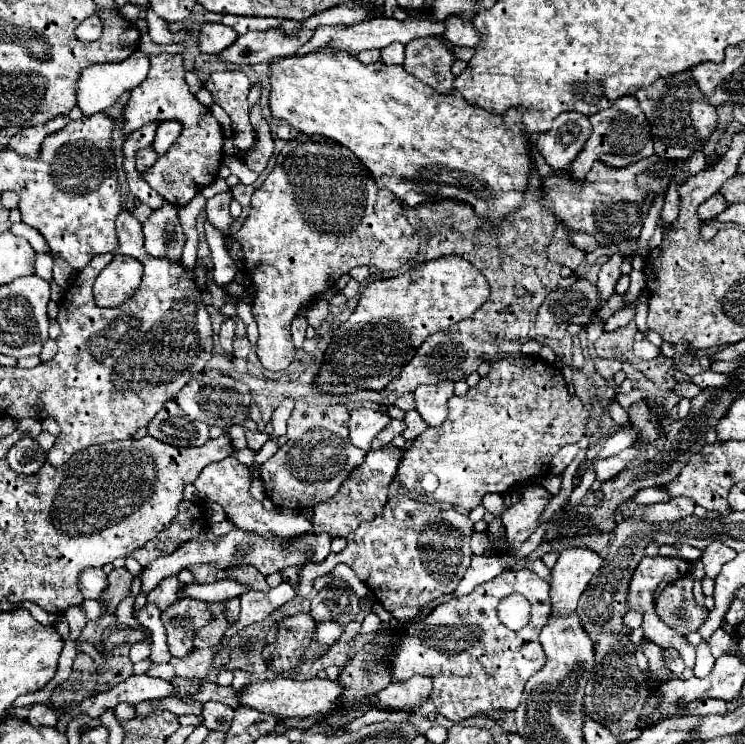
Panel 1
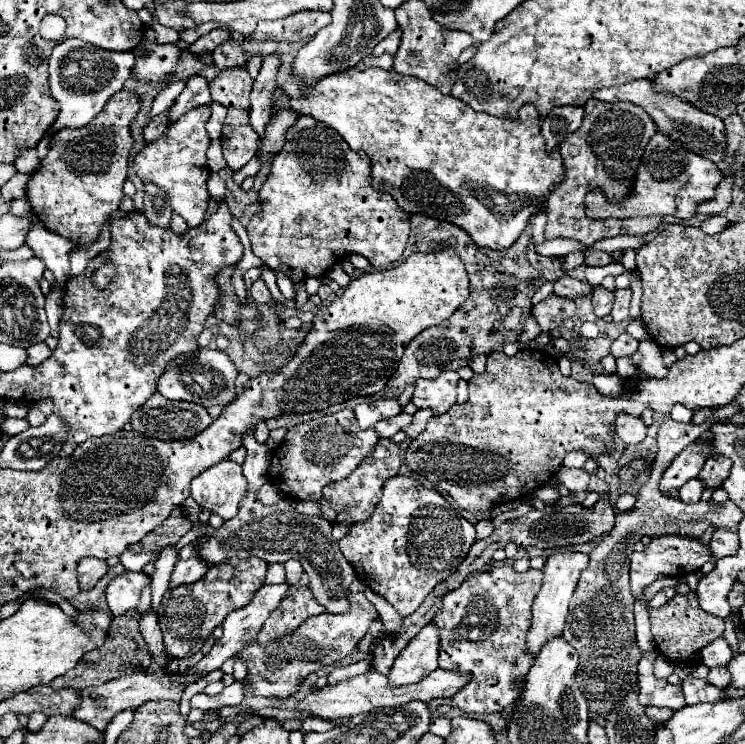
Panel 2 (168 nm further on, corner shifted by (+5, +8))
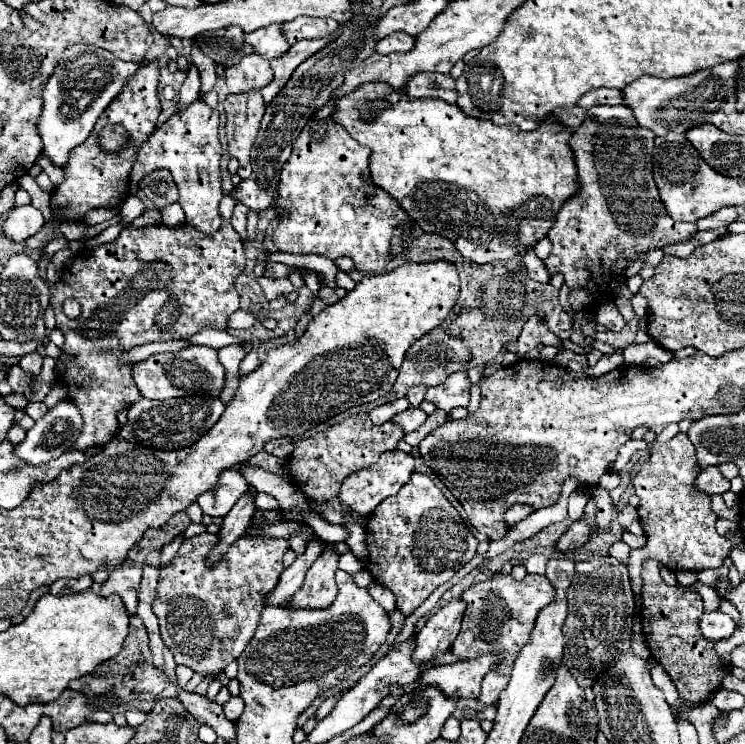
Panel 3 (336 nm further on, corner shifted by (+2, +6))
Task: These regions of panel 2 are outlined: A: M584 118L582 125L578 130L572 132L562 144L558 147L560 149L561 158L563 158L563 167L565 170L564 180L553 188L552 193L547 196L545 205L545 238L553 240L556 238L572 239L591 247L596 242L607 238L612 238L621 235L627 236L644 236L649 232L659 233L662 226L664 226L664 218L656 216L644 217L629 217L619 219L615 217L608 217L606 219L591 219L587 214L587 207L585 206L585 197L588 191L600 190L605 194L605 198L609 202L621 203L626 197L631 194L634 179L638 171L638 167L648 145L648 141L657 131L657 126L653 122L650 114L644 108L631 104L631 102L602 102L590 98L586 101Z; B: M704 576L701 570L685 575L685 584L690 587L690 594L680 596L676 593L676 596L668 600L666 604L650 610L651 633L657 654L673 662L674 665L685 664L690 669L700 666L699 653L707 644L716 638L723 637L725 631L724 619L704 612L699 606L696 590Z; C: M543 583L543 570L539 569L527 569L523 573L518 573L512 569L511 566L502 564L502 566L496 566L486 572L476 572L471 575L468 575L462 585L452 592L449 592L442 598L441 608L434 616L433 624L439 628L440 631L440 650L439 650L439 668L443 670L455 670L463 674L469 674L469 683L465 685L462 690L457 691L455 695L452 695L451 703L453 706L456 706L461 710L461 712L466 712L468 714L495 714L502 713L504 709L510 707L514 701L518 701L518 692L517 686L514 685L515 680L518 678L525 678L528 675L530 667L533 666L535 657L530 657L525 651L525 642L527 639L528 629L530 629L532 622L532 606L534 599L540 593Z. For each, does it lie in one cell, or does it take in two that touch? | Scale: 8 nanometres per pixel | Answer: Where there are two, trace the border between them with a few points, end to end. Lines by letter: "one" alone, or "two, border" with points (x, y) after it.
A: one
B: one
C: one

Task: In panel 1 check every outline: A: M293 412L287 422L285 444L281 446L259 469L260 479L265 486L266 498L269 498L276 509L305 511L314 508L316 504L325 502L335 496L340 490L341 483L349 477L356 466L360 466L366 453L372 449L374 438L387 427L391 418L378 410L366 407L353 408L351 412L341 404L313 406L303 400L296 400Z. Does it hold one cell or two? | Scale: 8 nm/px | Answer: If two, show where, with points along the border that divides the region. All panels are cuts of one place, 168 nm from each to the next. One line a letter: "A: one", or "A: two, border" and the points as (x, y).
A: two, border (350, 412), (347, 423), (347, 437), (356, 447), (366, 452)

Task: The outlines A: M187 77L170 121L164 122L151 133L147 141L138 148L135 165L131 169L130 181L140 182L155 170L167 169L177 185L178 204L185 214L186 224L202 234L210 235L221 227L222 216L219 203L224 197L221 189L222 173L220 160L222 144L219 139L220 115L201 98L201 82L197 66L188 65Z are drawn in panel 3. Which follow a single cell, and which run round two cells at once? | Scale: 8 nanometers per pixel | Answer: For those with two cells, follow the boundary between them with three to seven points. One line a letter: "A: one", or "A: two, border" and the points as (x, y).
A: two, border (200, 97), (187, 107), (174, 114)

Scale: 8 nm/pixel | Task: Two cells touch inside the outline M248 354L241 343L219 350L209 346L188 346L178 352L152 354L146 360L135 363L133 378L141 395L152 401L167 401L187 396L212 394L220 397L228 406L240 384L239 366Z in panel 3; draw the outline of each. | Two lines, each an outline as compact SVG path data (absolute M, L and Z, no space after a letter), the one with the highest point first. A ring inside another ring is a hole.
M241 343L232 346L225 346L224 348L218 350L219 360L224 364L226 371L226 379L223 391L220 392L219 395L221 403L223 403L225 407L231 403L231 399L233 399L233 395L235 395L235 392L239 387L239 363L242 362L246 354L248 353L245 351L244 345Z
M188 346L178 352L163 352L162 354L152 354L146 360L135 363L133 368L133 378L141 395L152 401L167 401L169 399L179 399L187 396L212 394L219 396L223 391L226 379L224 364L218 357L218 350L209 346Z

